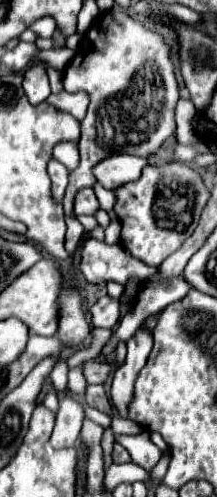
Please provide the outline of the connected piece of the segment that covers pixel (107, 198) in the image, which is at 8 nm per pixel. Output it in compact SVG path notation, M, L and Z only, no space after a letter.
M95 183L91 189L95 191L95 197L97 197L97 201L99 201L99 207L105 209L105 211L111 211L111 205L115 203L115 195L113 195L111 191L103 189L99 183Z

